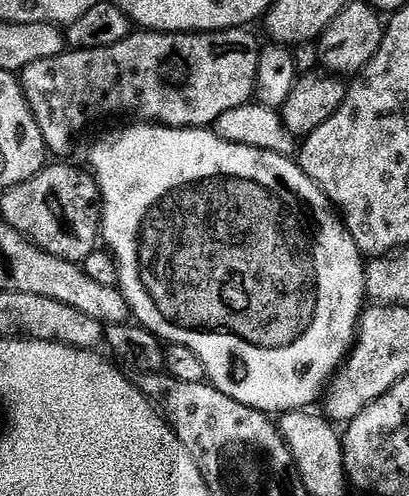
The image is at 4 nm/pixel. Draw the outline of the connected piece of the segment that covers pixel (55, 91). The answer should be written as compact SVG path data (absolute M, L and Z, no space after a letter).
M247 27L223 28L217 32L162 32L159 30L132 30L128 35L114 42L113 44L98 44L95 46L76 46L71 50L59 52L57 56L38 58L25 65L22 69L22 83L24 85L24 97L28 99L34 118L40 127L40 133L45 145L49 149L60 148L68 140L71 132L78 132L88 124L88 116L108 116L111 112L120 112L123 108L137 108L140 112L149 112L149 117L159 118L172 126L208 126L219 121L221 113L230 108L237 108L239 104L249 103L257 91L256 75L258 74L258 58L262 40L259 40L254 33L248 32Z

